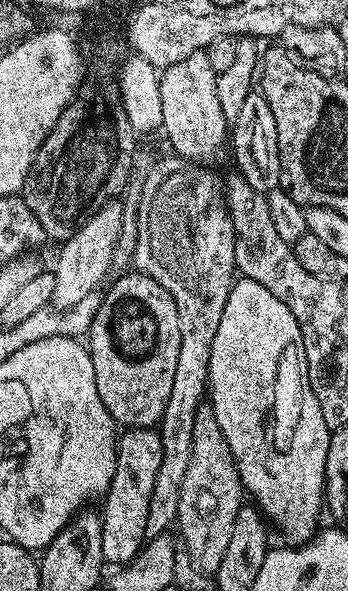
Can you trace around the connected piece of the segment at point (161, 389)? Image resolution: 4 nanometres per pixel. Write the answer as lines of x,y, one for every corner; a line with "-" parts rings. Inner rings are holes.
132,270
130,274
121,276
106,294
102,294
89,332
89,340
91,339
89,350
93,361
93,377
97,377
97,393
101,393
101,401
105,401
105,409
109,409
115,424
123,429
155,427
158,424
159,419
165,413
165,404
169,401
169,393
173,389
173,376
177,373
177,356
181,350
181,325
177,325
177,305
173,301
173,297
169,297
167,290
161,285
157,285
157,281
153,281
153,277
144,275
143,272
137,270

